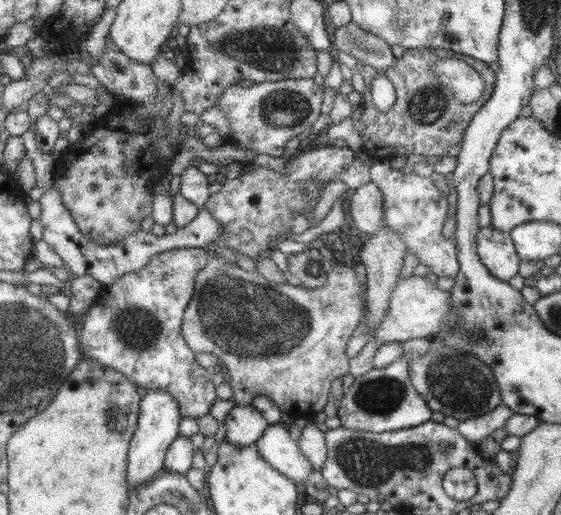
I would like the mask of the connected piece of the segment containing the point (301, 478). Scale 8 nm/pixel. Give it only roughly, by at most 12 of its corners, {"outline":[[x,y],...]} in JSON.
{"outline":[[269,425],[256,448],[274,470],[304,484],[314,469],[287,427]]}

